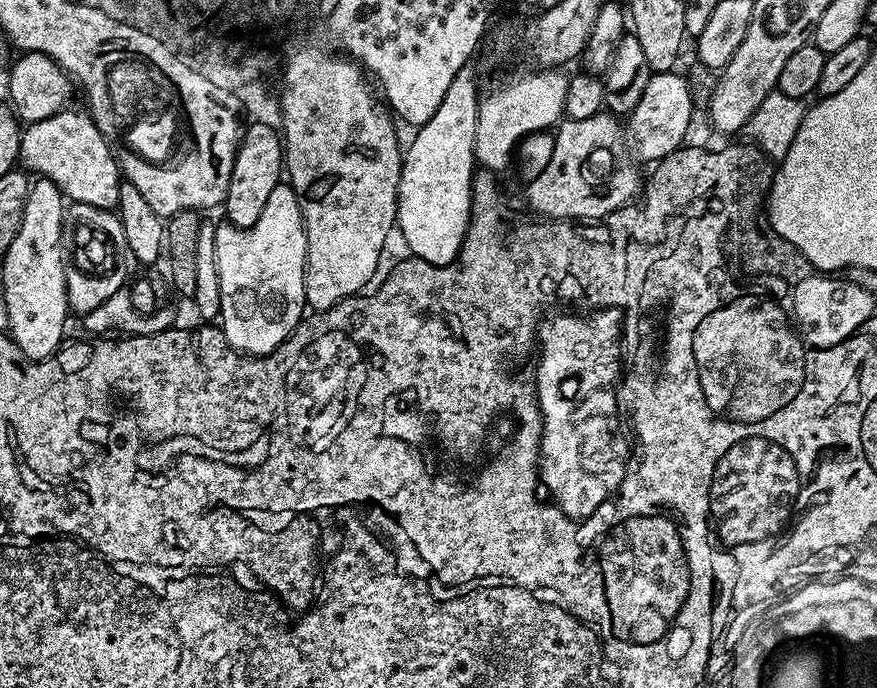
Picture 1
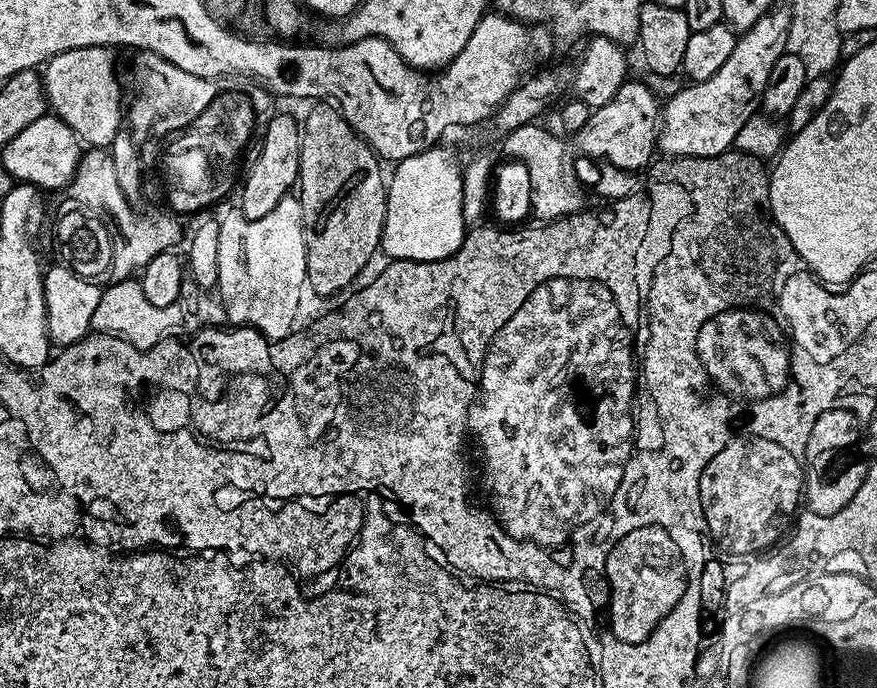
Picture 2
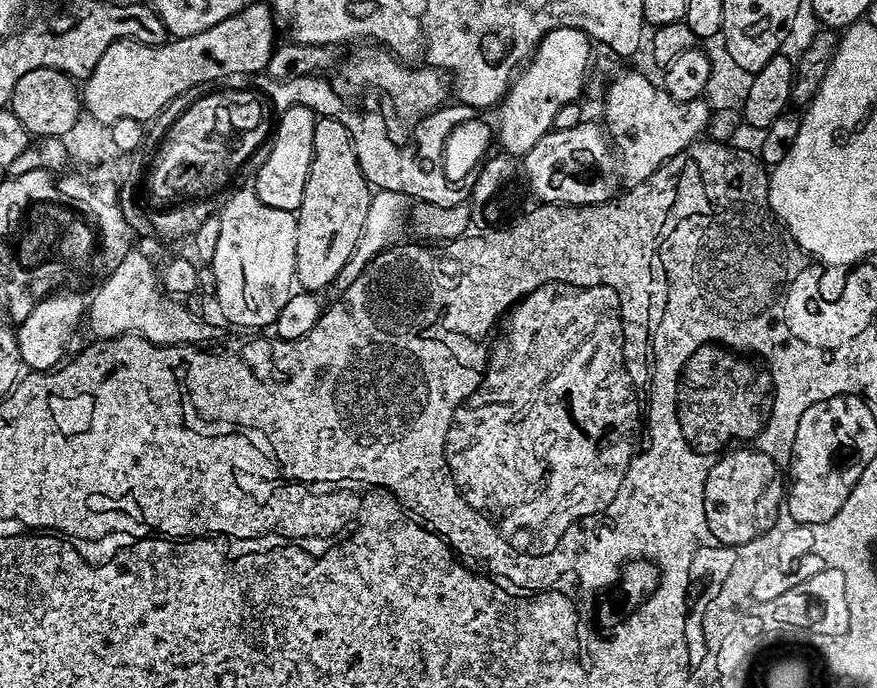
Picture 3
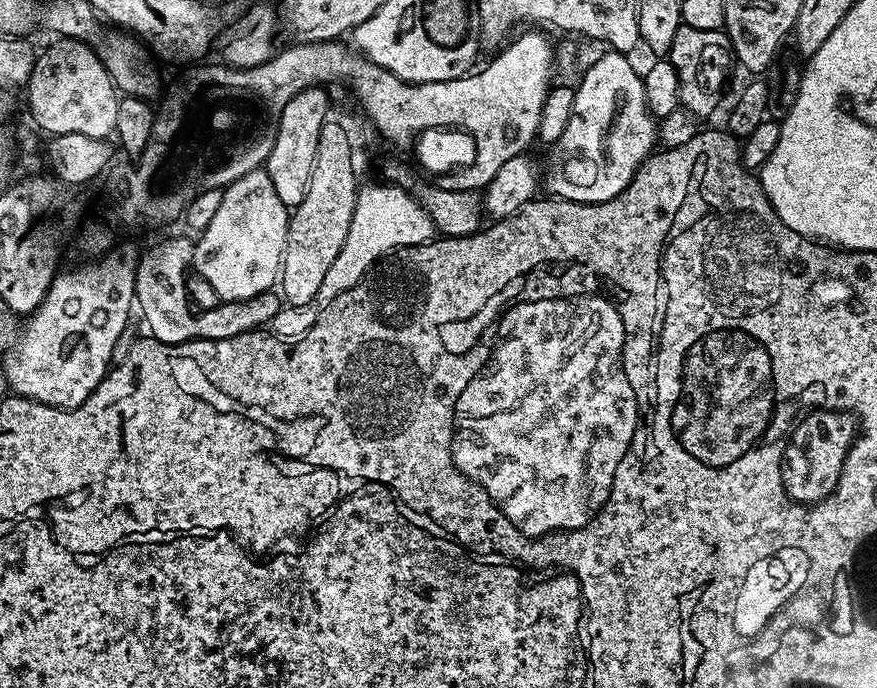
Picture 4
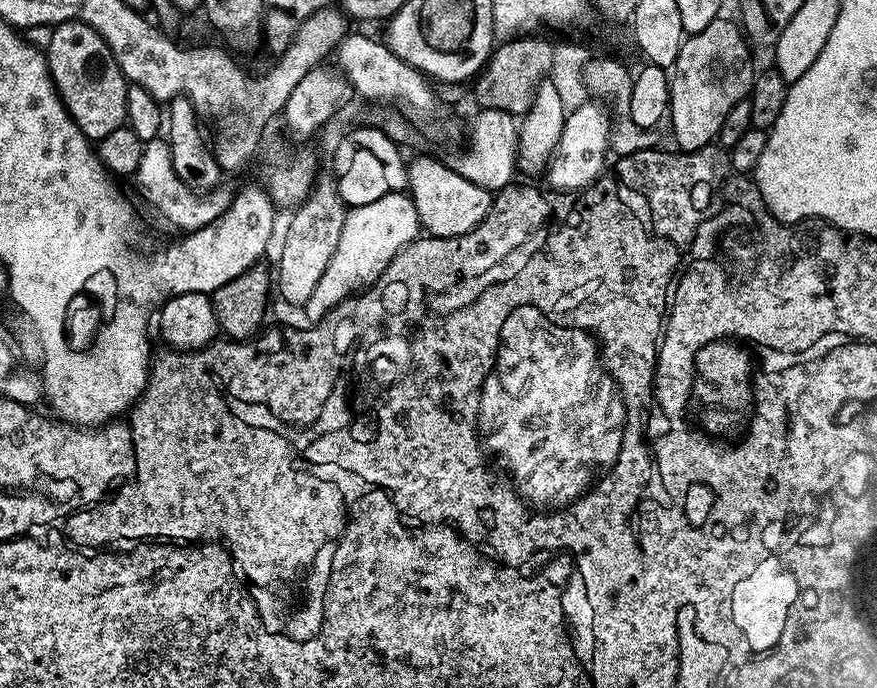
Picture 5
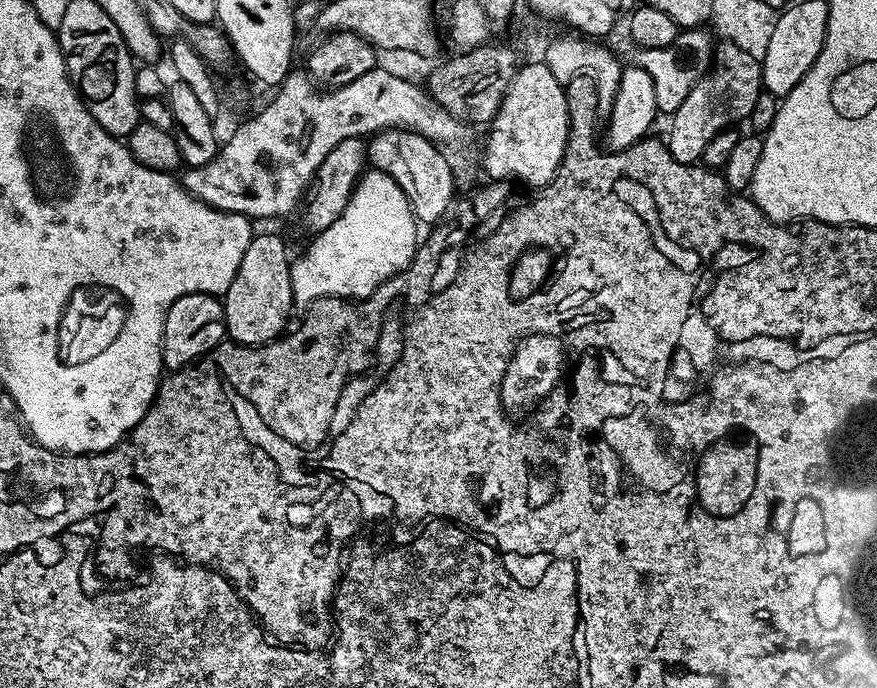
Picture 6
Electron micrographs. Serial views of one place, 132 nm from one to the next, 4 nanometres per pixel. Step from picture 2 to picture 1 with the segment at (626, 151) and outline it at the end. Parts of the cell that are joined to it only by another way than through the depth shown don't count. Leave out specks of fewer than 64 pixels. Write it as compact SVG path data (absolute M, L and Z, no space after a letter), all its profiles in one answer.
M673 70L652 74L636 108L626 116L626 140L628 136L628 144L637 156L637 161L659 162L671 152L677 152L687 141L684 139L687 138L688 127L692 124L694 107L687 79L678 73L679 71Z

